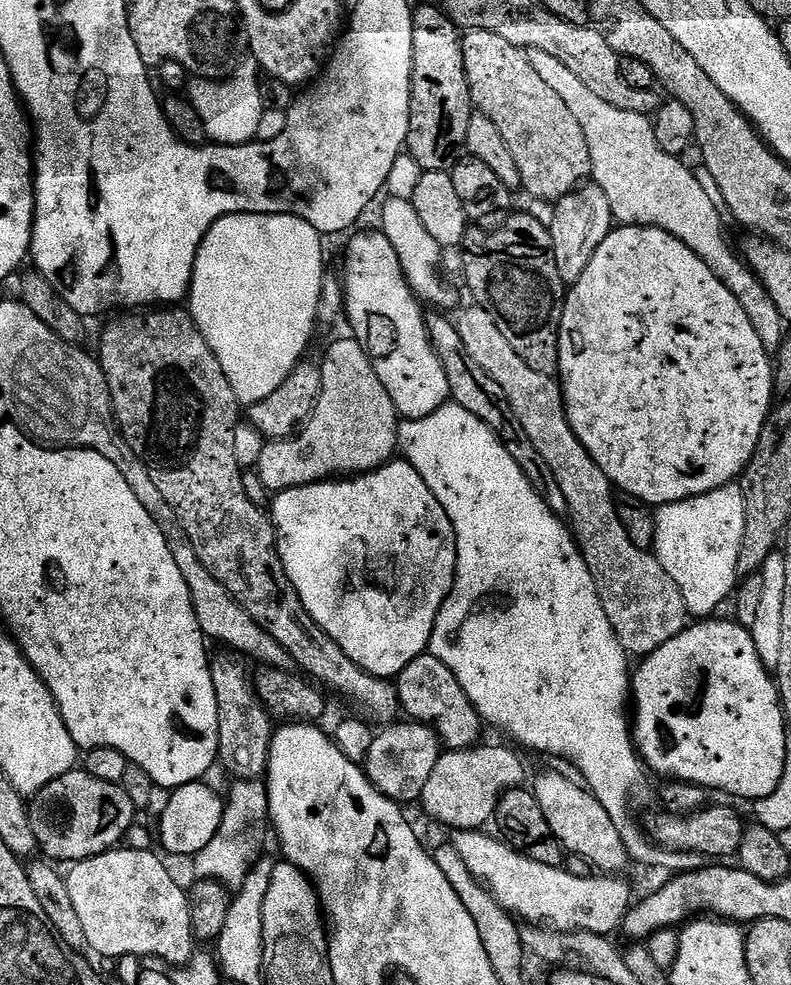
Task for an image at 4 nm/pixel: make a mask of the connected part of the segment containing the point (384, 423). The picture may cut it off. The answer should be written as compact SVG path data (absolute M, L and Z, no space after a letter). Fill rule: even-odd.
M355 338L347 339L334 341L324 352L324 360L320 364L322 394L318 394L318 406L314 406L312 417L297 435L287 440L265 443L262 458L256 463L255 471L260 473L269 493L284 492L288 488L307 484L319 484L322 480L336 477L351 478L362 472L373 472L397 455L401 417L396 414L394 402L390 402L390 394L386 394L386 386L382 386L378 374L374 374L374 366L366 350Z

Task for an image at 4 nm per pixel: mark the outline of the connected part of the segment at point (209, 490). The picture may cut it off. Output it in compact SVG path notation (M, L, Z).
M160 306L155 310L132 310L127 314L117 315L120 316L117 320L112 320L105 326L104 333L100 336L98 359L102 374L106 374L106 386L110 390L110 398L112 399L112 412L116 415L116 424L120 427L120 433L123 434L124 440L130 446L132 453L146 466L150 478L154 478L154 486L158 486L162 498L166 498L170 510L174 510L176 521L184 527L184 532L190 538L192 549L198 554L202 566L206 566L206 570L210 570L212 577L218 582L222 582L222 586L226 586L228 593L259 622L262 630L266 630L266 634L270 634L270 638L274 638L274 642L278 642L278 646L282 646L286 650L286 654L290 654L293 665L305 677L315 681L317 685L323 686L325 689L333 688L334 691L341 692L346 699L353 700L365 712L361 713L369 721L375 722L380 726L387 726L393 723L402 712L395 683L392 680L384 680L380 676L370 674L366 670L362 670L354 662L350 662L350 658L346 658L346 654L342 654L342 646L338 646L338 642L334 642L334 638L330 638L318 626L318 622L314 622L314 618L310 618L306 606L302 606L302 598L298 598L298 590L294 590L290 578L286 578L286 570L282 566L282 558L276 549L276 528L272 524L272 517L265 509L254 506L254 502L250 502L250 498L246 498L244 472L241 469L238 458L234 458L234 430L242 422L240 399L234 394L234 386L230 386L226 374L222 374L222 366L219 364L214 350L210 350L206 338L202 338L198 326L193 322L191 311L184 309L183 312L182 309L183 307L180 306Z

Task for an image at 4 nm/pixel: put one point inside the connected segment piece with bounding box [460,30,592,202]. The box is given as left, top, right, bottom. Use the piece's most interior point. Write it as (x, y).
(549, 148)

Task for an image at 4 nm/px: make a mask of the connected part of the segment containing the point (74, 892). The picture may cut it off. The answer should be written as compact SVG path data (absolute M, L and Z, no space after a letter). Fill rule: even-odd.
M117 846L110 852L103 852L89 860L77 860L66 872L70 902L74 902L74 911L82 922L86 934L86 945L100 956L157 956L171 966L188 963L194 955L194 937L192 919L188 905L188 892L180 889L172 872L152 852L143 852L140 848Z

